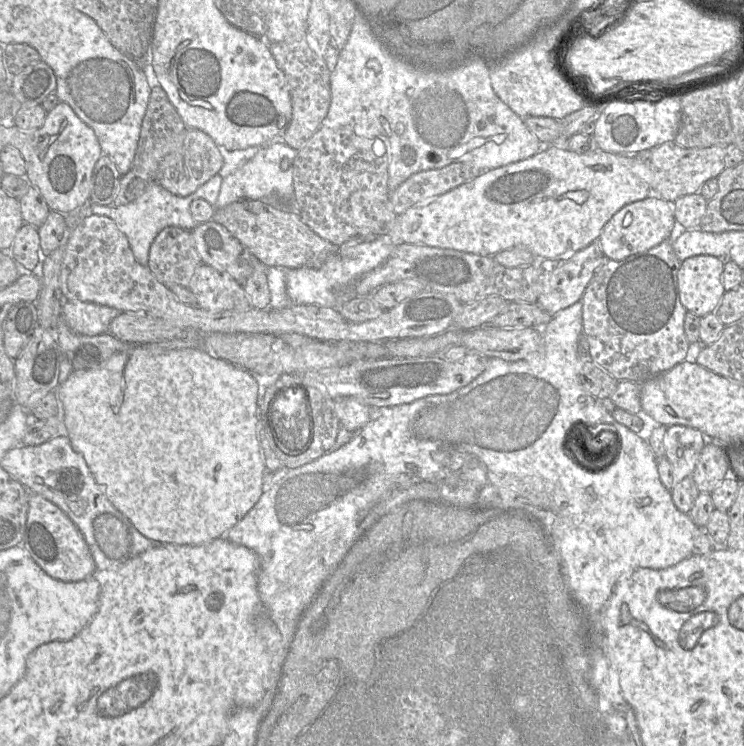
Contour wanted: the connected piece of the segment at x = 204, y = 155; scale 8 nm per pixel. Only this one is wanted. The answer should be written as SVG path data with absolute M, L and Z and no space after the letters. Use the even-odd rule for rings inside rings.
M188 128L180 146L161 161L156 174L156 182L172 194L184 197L218 174L222 166L223 156L214 140L201 130Z

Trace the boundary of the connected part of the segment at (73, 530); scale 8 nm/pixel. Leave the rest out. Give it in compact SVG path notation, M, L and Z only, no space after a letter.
M30 493L26 527L21 546L52 578L64 582L81 581L95 576L96 566L89 547L72 520L55 504Z

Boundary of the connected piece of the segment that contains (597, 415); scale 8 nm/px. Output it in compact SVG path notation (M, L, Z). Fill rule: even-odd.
M582 302L559 311L551 320L539 328L543 342L540 348L522 360L505 361L490 358L485 370L468 385L448 394L427 396L411 403L400 404L390 409L375 420L368 422L362 429L354 433L353 438L339 449L327 452L320 458L301 467L290 469L286 475L270 489L266 489L254 507L235 526L228 530L224 537L235 545L244 546L253 551L260 560L258 575L258 593L261 602L268 611L268 616L277 625L284 640L284 648L288 649L295 635L298 622L313 599L321 590L326 580L333 574L343 561L351 547L371 528L382 516L398 506L414 500L451 505L459 508L500 509L504 511L522 511L531 515L548 531L557 550L566 584L587 613L590 627L596 630L596 616L610 599L616 584L623 576L638 568L665 569L673 566L692 555L694 540L701 530L692 521L688 513L679 511L673 503L671 491L660 481L658 461L647 441L638 436L623 424L618 423L610 412L604 409L598 399L588 393L580 382L581 358L580 337L583 336ZM602 411L614 422L606 424L601 420ZM576 421L585 422L588 427L595 426L598 430L611 430L621 438L621 450L617 460L603 470L582 468L570 459L568 453L568 430Z

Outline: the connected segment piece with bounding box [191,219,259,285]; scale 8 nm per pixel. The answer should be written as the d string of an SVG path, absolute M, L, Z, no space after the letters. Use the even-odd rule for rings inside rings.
M214 220L198 224L191 235L202 260L241 285L259 260L224 226Z

